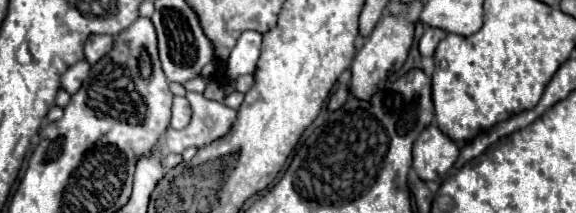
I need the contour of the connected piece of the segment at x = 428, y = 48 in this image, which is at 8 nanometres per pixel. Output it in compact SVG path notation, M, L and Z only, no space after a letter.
M426 27L420 43L418 43L418 51L422 57L432 57L436 45L446 37L446 33L442 29L434 29L434 27Z

